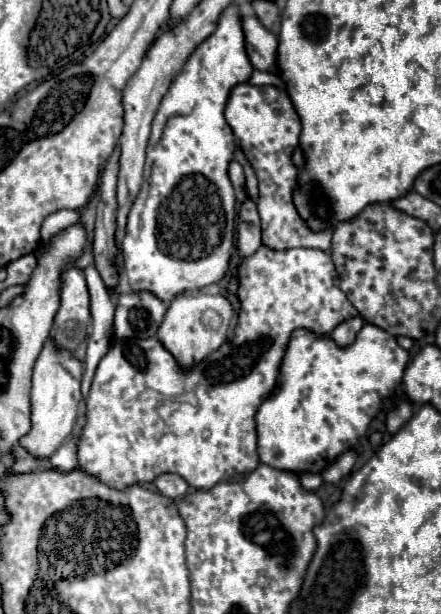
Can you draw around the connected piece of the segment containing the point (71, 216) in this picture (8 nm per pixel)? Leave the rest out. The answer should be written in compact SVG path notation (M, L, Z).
M57 210L57 212L49 214L41 224L41 240L47 242L53 234L75 224L77 220L79 220L79 214L75 210Z

